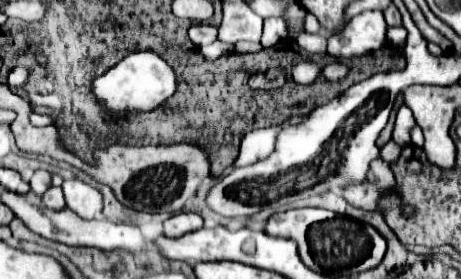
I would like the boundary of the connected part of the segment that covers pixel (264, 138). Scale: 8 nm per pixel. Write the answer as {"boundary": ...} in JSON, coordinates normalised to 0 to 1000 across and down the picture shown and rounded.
{"boundary":[[[601,448],[601,455],[588,455],[588,462],[557,462],[557,470],[536,477],[523,505],[523,541],[518,541],[518,563],[510,570],[505,599],[544,591],[544,584],[579,563],[588,548],[592,520],[597,520],[597,491],[601,491],[610,455],[614,448]]]}

